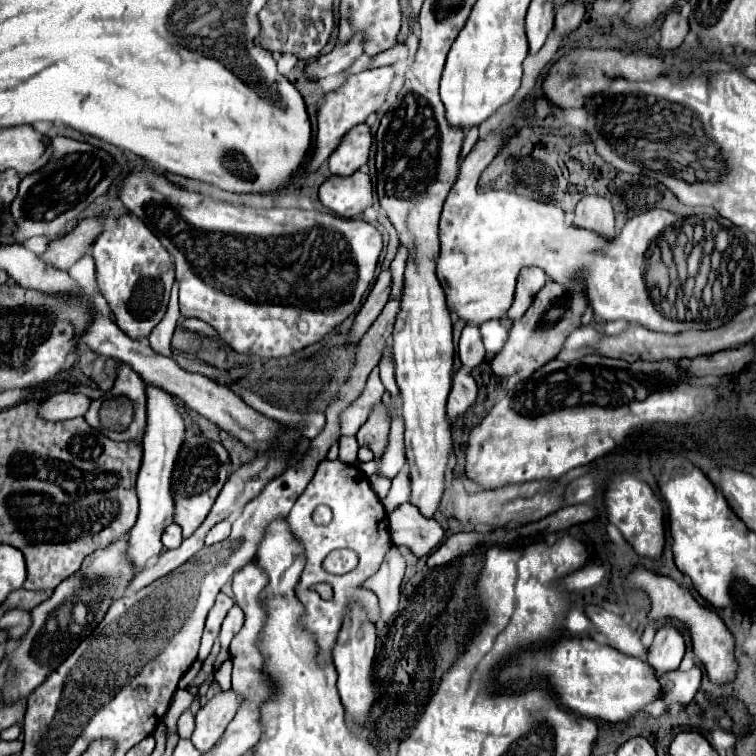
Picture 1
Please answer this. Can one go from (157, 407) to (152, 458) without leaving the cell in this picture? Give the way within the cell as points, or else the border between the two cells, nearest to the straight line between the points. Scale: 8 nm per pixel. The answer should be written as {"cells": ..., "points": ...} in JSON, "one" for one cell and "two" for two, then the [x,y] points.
{"cells":"one","points":[[158,433]]}

